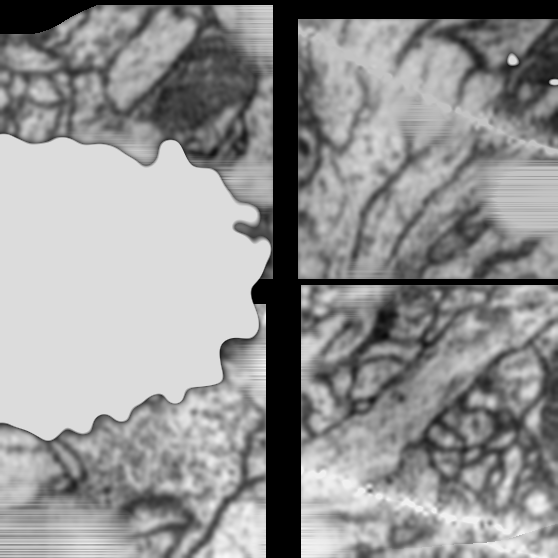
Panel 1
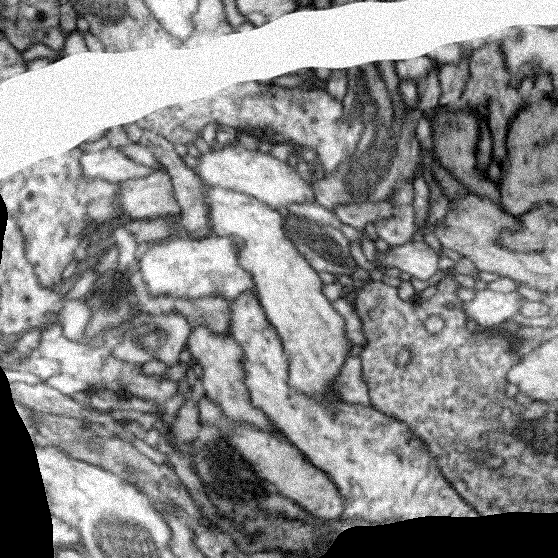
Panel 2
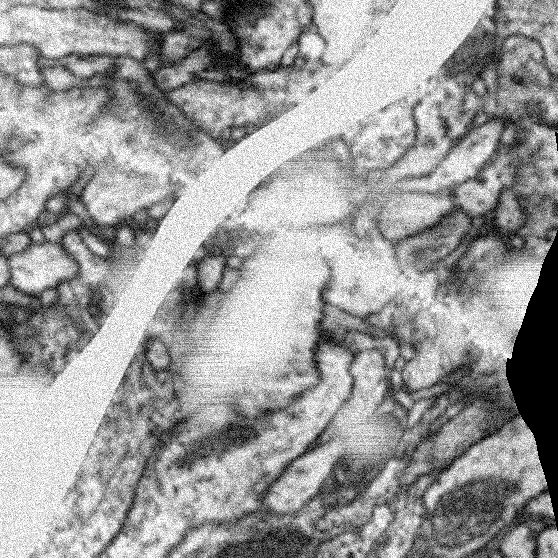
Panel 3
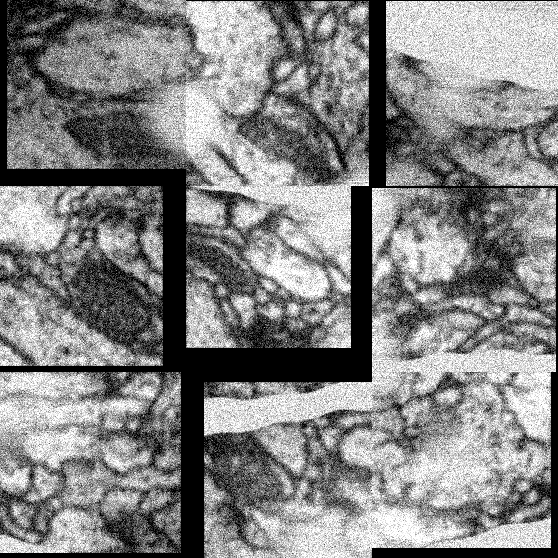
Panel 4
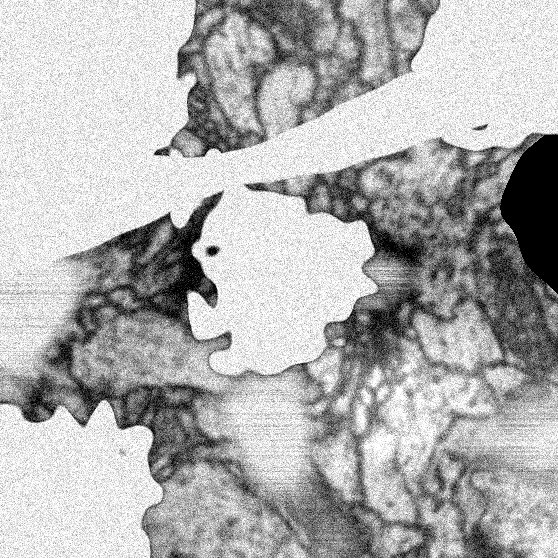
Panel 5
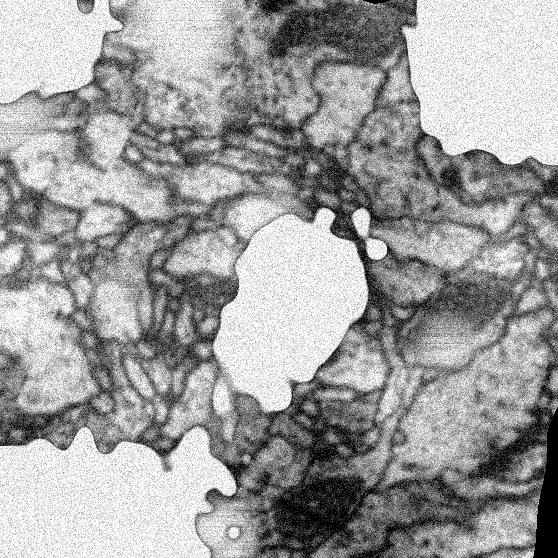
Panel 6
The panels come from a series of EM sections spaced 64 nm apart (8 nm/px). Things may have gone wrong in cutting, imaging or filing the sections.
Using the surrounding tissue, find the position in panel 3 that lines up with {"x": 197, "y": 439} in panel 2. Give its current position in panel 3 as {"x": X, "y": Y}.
{"x": 392, "y": 421}

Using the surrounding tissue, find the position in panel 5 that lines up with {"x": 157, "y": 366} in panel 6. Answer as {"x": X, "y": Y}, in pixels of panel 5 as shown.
{"x": 165, "y": 270}

